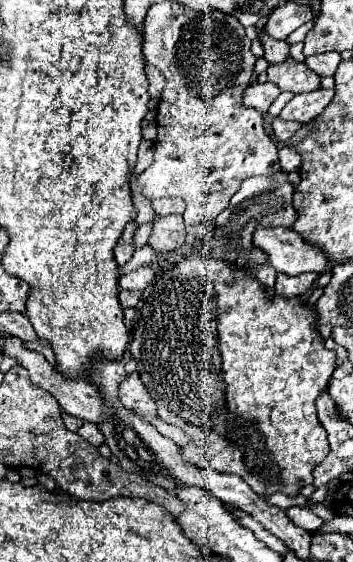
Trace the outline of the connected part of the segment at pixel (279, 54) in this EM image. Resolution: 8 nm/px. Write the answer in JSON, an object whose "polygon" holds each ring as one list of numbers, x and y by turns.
{"polygon":[[266,17,262,21,258,21,258,25,256,25,256,29,260,31,260,41,264,45,264,59,268,61,270,67,280,65,280,63,284,63,288,59,290,45,286,41,276,41,272,37,264,37,264,21,266,21]]}

